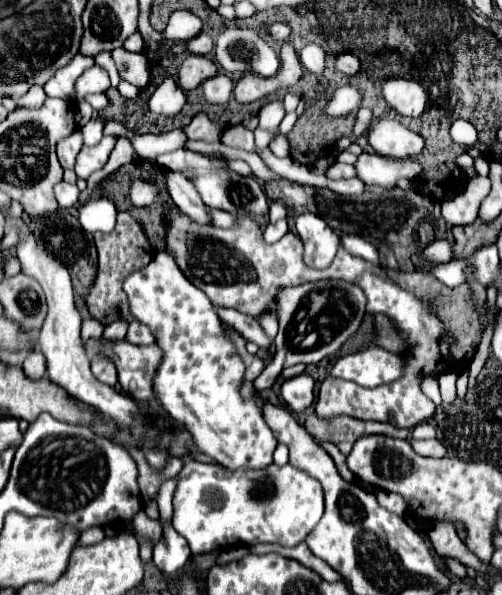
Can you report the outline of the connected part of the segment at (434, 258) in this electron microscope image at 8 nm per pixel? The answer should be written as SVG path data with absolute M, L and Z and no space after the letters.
M434 240L423 250L427 264L442 264L452 260L452 244L446 240Z

